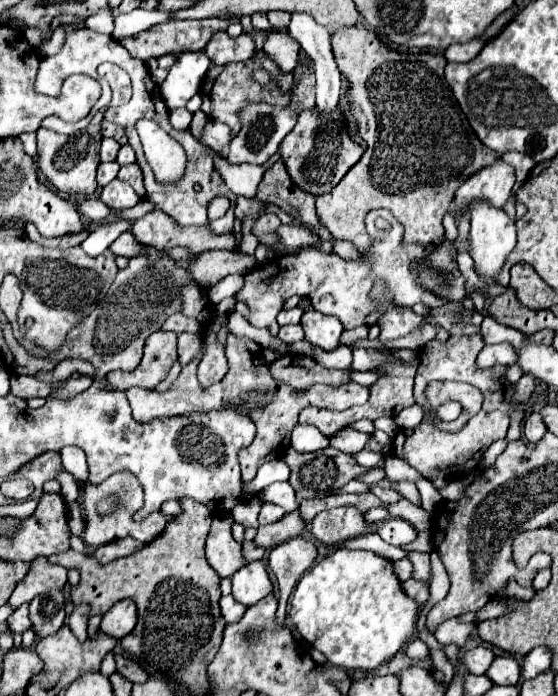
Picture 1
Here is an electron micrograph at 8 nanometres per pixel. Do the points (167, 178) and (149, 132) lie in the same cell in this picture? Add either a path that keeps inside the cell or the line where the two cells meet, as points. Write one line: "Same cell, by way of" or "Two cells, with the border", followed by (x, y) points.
Same cell, by way of (162, 155)

